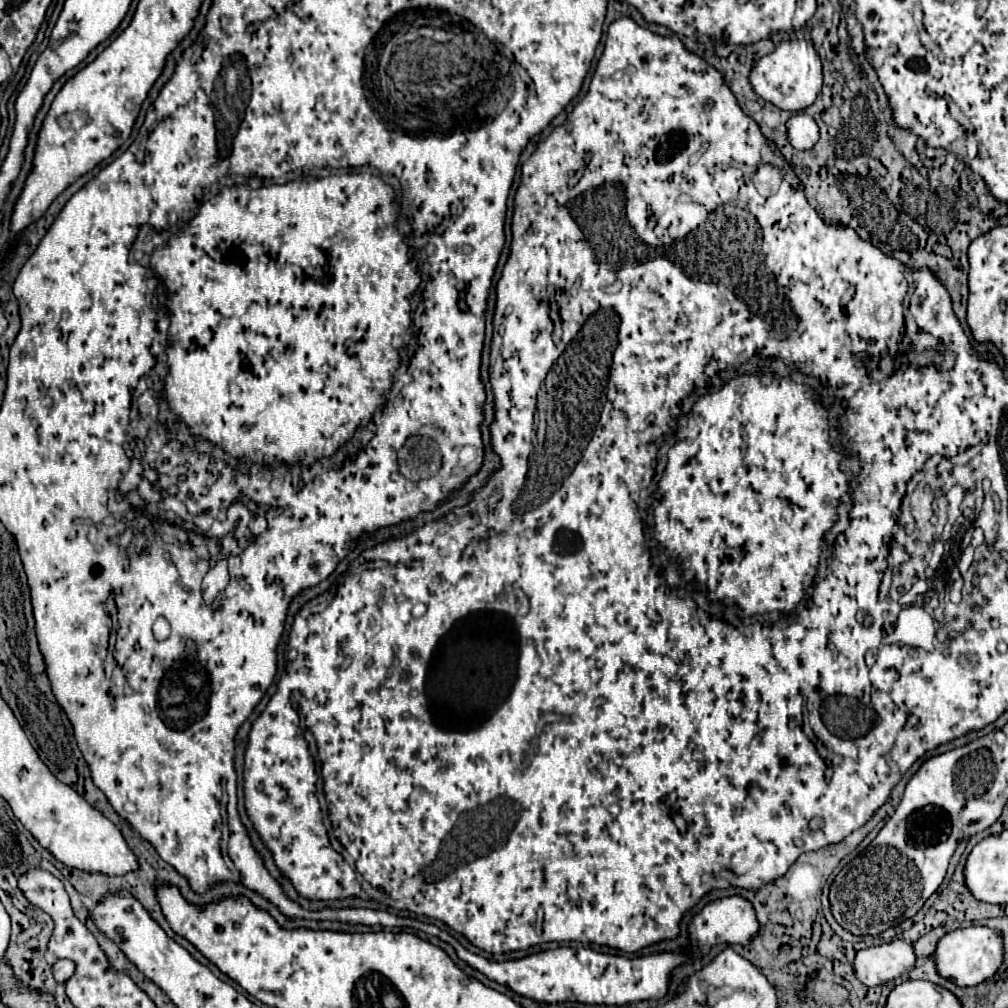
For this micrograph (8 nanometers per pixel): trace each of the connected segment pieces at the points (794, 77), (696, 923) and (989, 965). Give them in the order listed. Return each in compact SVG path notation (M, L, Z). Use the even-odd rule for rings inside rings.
M782 40L776 46L776 52L756 62L750 72L750 84L763 100L772 102L782 110L800 112L814 104L822 90L822 58L810 40Z
M732 896L732 898L724 898L724 900L716 900L710 902L708 906L704 906L690 922L690 934L692 940L698 944L698 952L706 954L714 944L720 942L728 942L728 944L748 944L750 938L758 932L758 920L754 914L754 908L750 902Z
M970 926L970 928L948 932L944 938L940 938L938 948L934 952L934 960L940 976L954 980L958 986L976 986L992 978L996 970L1002 966L1002 956L1004 956L1004 942L1000 934L984 926Z

